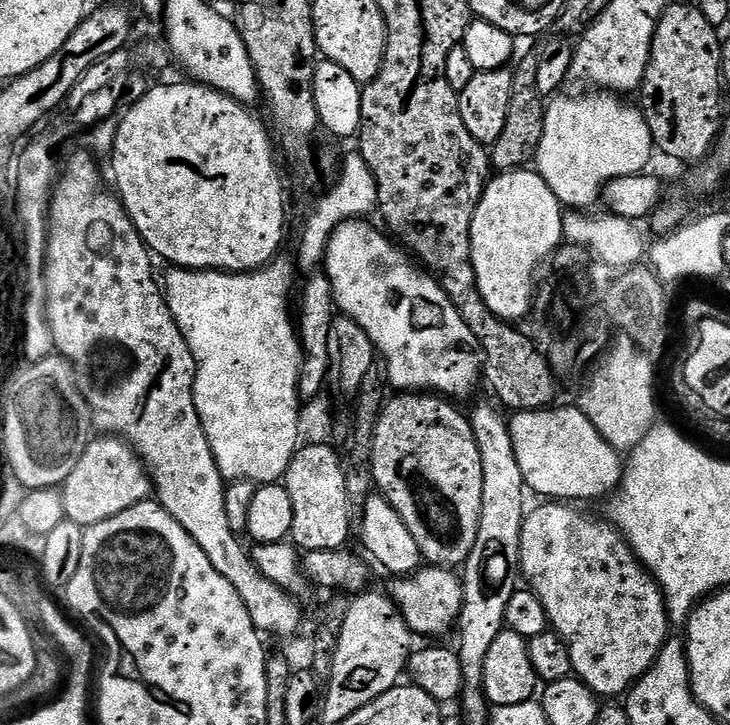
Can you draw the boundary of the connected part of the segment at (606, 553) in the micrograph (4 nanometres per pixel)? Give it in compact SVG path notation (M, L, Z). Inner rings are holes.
M544 502L541 504L544 504L541 508L536 508L533 512L531 509L524 517L524 525L520 535L520 574L523 583L528 583L525 585L540 599L542 606L546 608L551 631L557 632L566 642L575 679L582 681L591 692L596 693L597 697L605 698L604 696L620 695L620 697L623 697L637 680L641 680L651 670L652 664L656 661L665 640L669 639L670 632L668 632L668 628L670 629L670 621L668 608L664 604L664 594L660 591L660 585L656 583L656 579L637 560L632 552L632 547L624 541L624 535L618 529L612 527L607 519L595 520L592 516L583 516L582 513L575 512L572 509L575 507L564 502Z

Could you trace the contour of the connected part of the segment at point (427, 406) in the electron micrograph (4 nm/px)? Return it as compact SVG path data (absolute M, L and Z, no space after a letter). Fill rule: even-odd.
M396 394L396 397L389 399L381 410L377 420L376 433L373 435L373 482L375 491L385 496L398 510L398 518L406 522L406 530L414 534L414 542L418 542L418 550L421 557L429 565L438 568L459 569L470 558L470 550L474 550L474 541L478 539L478 522L482 518L482 454L478 454L478 442L474 442L474 430L472 421L467 415L464 416L455 408L451 399L439 394Z

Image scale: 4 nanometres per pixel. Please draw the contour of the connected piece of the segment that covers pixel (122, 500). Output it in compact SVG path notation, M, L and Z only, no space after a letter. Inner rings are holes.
M119 438L93 439L82 454L74 474L62 486L64 514L69 520L86 529L92 524L106 522L114 514L122 514L130 506L140 504L150 496L148 469L140 461L136 451Z

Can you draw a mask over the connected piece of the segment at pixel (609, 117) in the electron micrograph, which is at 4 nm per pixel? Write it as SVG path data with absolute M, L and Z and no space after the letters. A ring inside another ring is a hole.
M592 90L589 91L589 96L564 96L565 94L560 94L555 97L545 107L545 129L542 130L542 140L541 144L537 146L537 150L534 153L534 163L535 167L538 169L541 176L547 180L550 190L554 190L554 194L558 197L561 205L567 206L572 210L588 210L593 207L592 204L601 199L602 189L609 180L614 178L622 178L623 176L629 176L635 172L644 172L647 169L647 164L652 160L652 152L654 154L654 145L652 142L652 135L650 134L650 126L646 126L644 121L644 113L640 111L639 107L633 106L632 108L628 104L623 104L621 97L619 95L613 94L611 92L606 92L603 90Z

